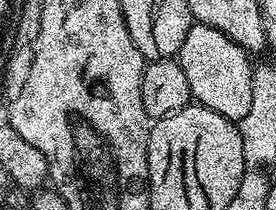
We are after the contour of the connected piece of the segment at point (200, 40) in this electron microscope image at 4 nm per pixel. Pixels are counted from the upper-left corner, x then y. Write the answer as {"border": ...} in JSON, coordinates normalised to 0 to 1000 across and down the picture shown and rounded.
{"border":[[[699,105],[696,133],[674,157],[674,195],[659,195],[659,233],[645,267],[699,476],[721,505],[775,519],[775,538],[804,538],[804,557],[844,576],[891,557],[920,481],[920,300],[899,281],[909,281],[902,248],[880,243],[862,210],[833,195],[819,157],[717,105]]]}

